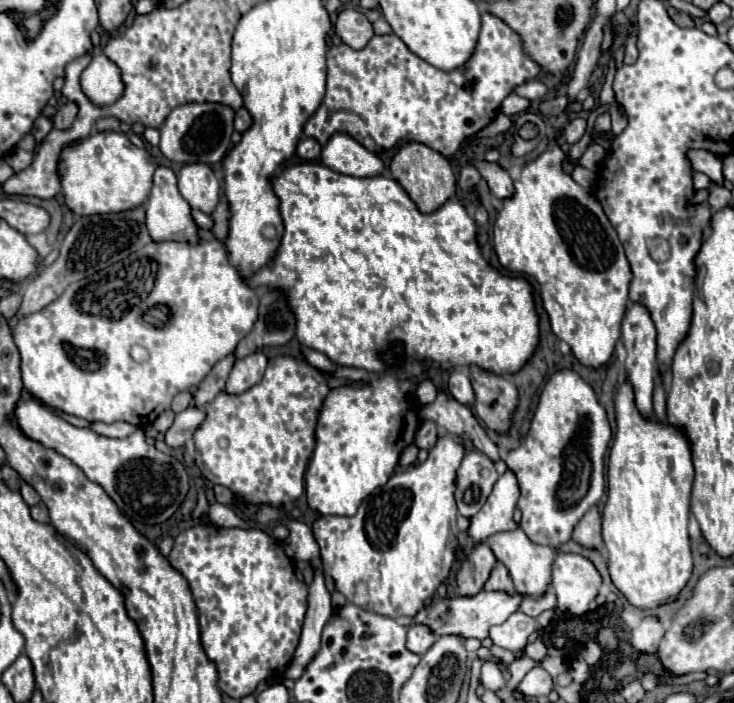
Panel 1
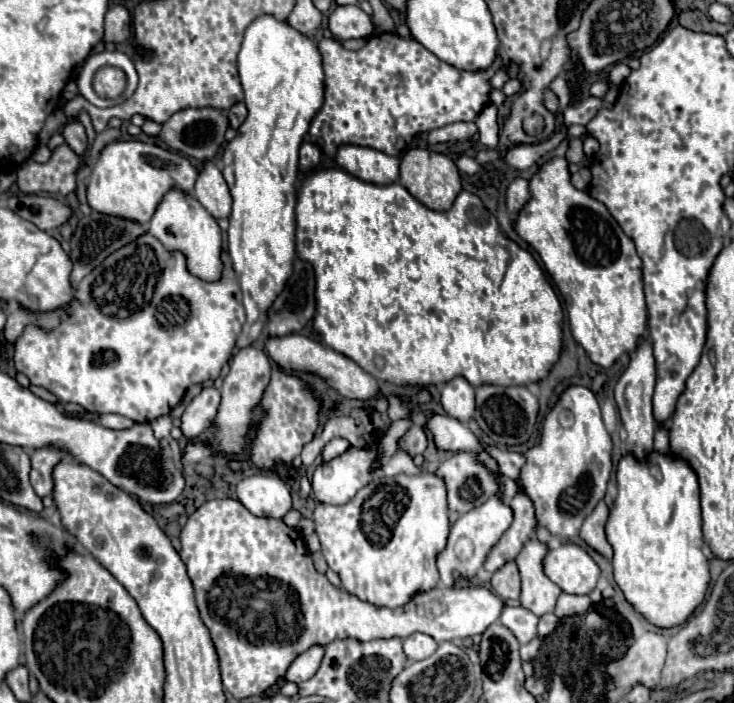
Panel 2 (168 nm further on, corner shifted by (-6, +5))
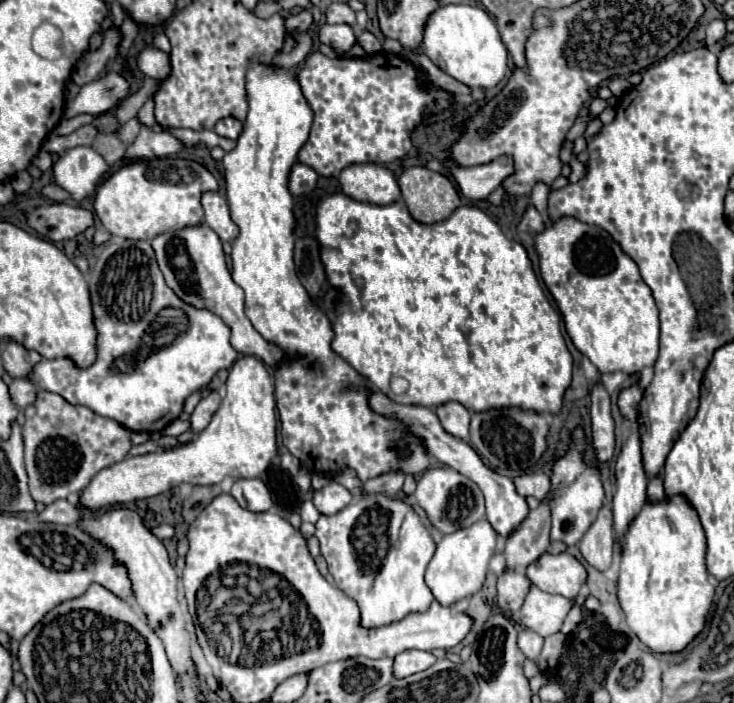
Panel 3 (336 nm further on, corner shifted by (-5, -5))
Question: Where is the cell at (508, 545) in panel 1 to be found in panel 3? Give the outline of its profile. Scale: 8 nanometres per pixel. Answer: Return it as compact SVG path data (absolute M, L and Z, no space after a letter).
M531 586L519 610L519 618L523 626L545 638L561 630L561 624L569 610L571 610L571 600L567 600L565 596L547 594Z

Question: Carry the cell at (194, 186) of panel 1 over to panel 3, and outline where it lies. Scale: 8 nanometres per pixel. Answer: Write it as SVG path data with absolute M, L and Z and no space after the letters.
M205 192L201 196L201 206L205 212L205 224L211 226L221 240L231 242L239 234L239 228L229 216L227 200L219 192Z

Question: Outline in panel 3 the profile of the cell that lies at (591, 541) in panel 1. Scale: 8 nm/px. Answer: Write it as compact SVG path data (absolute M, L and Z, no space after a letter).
M603 506L591 524L591 528L585 532L585 536L579 542L579 550L583 558L595 566L597 570L607 570L613 562L613 516L611 508Z

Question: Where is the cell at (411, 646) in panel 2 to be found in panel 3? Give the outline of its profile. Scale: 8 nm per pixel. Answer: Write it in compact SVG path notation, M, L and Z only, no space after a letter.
M405 650L401 654L395 656L395 678L405 678L417 672L427 670L429 666L433 666L437 662L437 658L431 652L423 652L423 650Z

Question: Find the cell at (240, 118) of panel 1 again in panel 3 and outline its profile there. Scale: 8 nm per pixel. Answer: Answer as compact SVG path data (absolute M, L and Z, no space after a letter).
M223 118L223 120L217 122L215 132L217 132L219 136L225 136L225 138L231 138L231 140L237 140L241 128L243 128L243 124L241 124L237 118Z

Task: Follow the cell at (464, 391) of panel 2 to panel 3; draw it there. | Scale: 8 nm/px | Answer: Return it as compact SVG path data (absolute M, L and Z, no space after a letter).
M447 402L437 408L437 416L443 424L443 428L453 434L455 438L461 438L463 442L469 442L469 410L459 402Z

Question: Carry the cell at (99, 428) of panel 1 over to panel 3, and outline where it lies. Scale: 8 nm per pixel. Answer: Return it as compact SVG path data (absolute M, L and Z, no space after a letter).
M25 378L13 380L11 386L9 386L9 392L11 392L13 402L15 402L21 410L25 410L27 406L31 406L31 404L35 402L35 398L37 398L37 388L31 384L31 381Z

